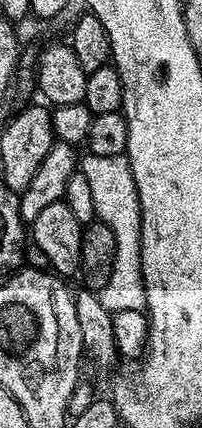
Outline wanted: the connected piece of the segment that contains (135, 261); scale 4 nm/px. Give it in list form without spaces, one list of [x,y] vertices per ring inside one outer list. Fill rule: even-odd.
[[[87,154],[84,157],[81,171],[89,182],[98,223],[109,226],[113,238],[117,238],[113,274],[109,274],[109,282],[97,294],[99,301],[112,314],[125,310],[142,312],[147,303],[141,274],[141,202],[137,198],[137,182],[133,182],[133,170],[126,155],[104,158],[102,154]]]

